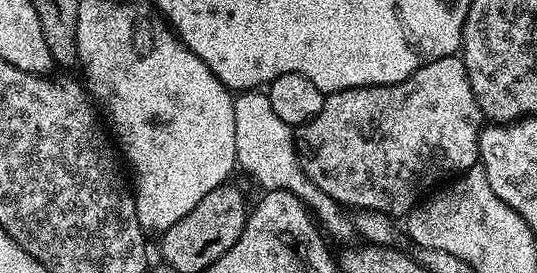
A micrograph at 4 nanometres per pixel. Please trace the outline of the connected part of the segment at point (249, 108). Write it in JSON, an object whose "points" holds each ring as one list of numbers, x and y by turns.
{"points":[[259,89,240,92,234,98,233,104,238,168,251,175,262,186,262,190,285,191,293,196,299,196,332,242,335,240,341,243,340,245,348,244,349,235,354,234,352,218,346,213,342,204,324,193,323,189,303,172,298,160,294,130,276,116,269,95]]}

